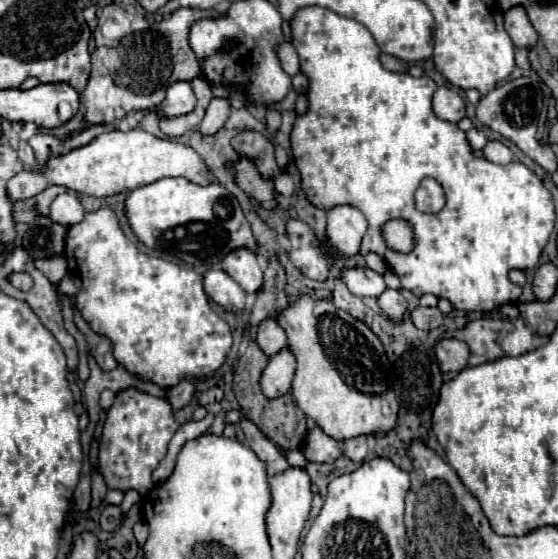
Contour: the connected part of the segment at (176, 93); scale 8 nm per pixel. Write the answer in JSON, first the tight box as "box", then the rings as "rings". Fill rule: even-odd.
{"box":[157,82,197,116],"rings":[[[173,82],[169,88],[167,88],[167,98],[165,102],[157,108],[157,114],[159,116],[181,116],[181,114],[187,114],[195,108],[197,104],[197,98],[195,98],[195,92],[191,88],[191,82]]]}

